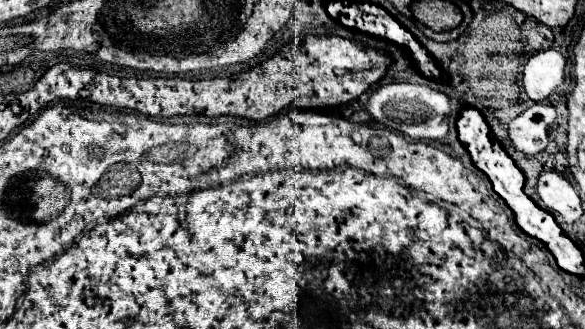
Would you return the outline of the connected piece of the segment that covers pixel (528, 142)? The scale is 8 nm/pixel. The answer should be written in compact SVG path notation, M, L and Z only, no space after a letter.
M538 104L524 110L516 116L510 126L508 134L516 150L524 154L538 154L548 144L548 128L556 120L556 110L548 104Z

